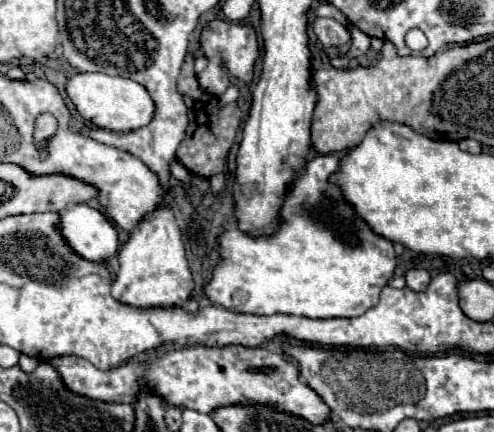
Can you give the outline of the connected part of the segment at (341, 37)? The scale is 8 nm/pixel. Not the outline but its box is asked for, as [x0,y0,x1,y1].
[314,19,350,47]

